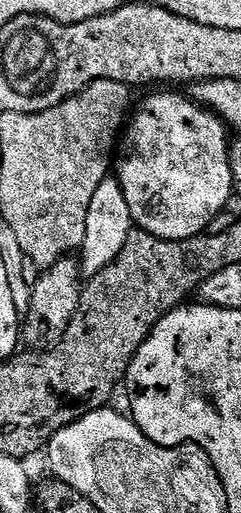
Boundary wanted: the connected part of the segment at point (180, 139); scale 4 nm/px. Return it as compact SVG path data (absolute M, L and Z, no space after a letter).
M173 90L157 91L161 92L147 97L138 108L136 105L132 109L124 125L119 140L119 155L115 160L115 179L121 187L121 197L125 200L129 219L140 231L170 242L193 240L206 231L205 223L213 208L213 184L209 181L209 168L205 165L205 140L201 137L206 113L188 95L176 96Z

